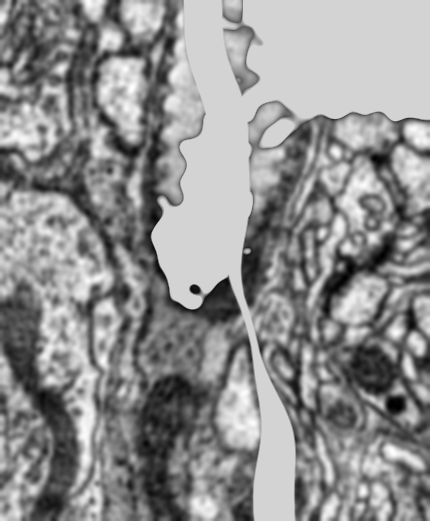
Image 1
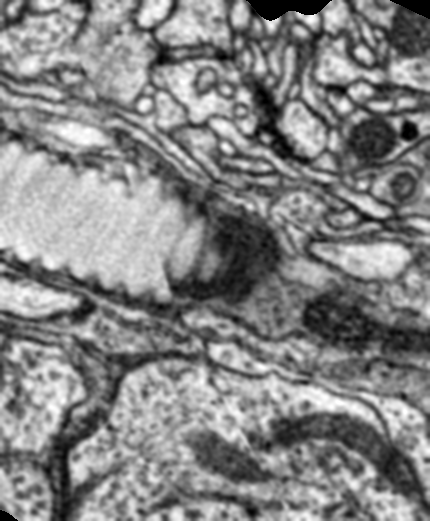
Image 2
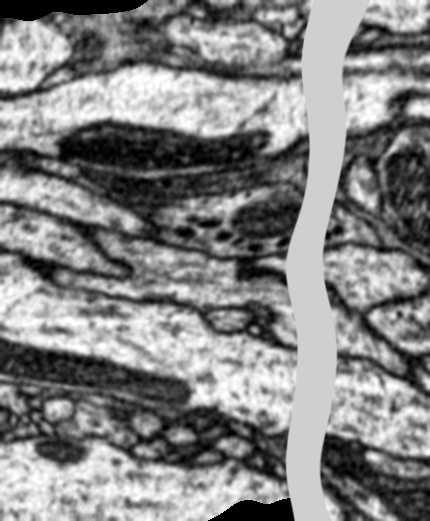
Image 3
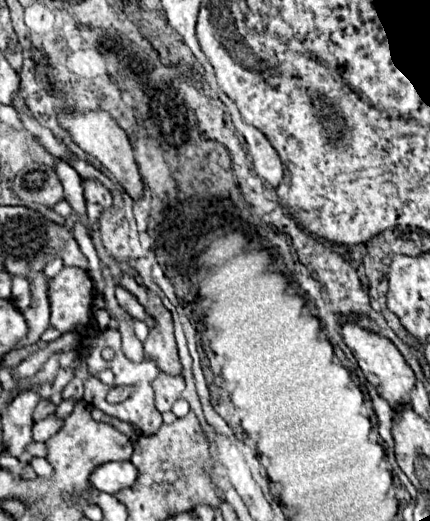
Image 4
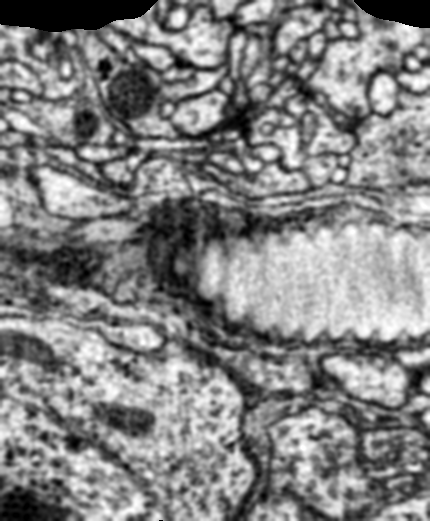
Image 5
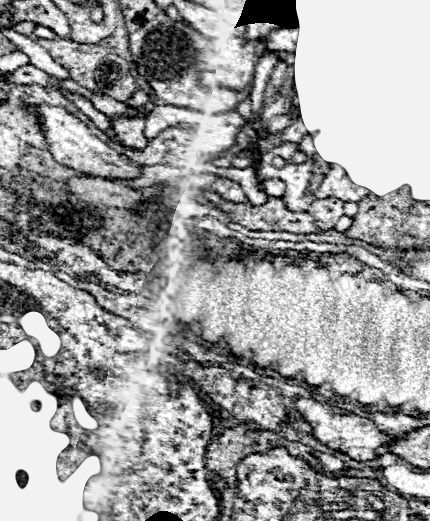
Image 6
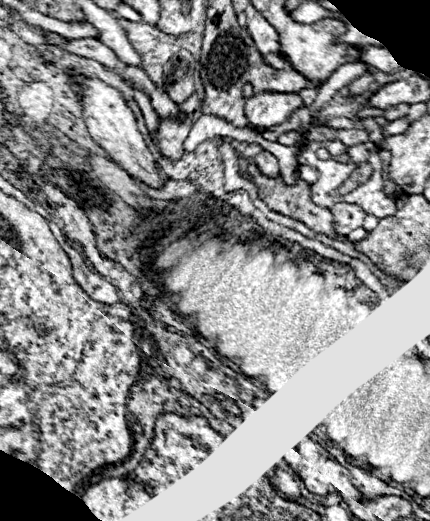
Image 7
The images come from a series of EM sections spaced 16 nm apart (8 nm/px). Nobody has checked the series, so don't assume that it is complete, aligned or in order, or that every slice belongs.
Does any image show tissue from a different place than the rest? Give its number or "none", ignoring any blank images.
3

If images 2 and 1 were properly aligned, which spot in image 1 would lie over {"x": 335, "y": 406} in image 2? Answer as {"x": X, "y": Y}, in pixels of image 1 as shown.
{"x": 82, "y": 440}

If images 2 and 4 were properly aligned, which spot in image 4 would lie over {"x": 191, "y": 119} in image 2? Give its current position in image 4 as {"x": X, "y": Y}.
{"x": 153, "y": 372}

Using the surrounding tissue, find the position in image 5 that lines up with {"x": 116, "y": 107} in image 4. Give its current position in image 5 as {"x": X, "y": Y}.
{"x": 48, "y": 222}

